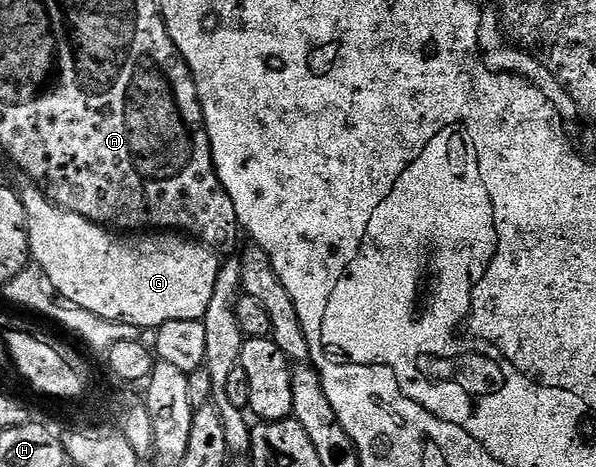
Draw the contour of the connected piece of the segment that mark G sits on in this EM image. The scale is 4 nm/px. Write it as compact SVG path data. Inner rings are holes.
M35 184L25 186L19 194L28 216L28 251L57 297L107 321L130 323L140 330L160 328L170 319L198 321L206 315L222 261L204 242L175 231L121 235L58 207Z

